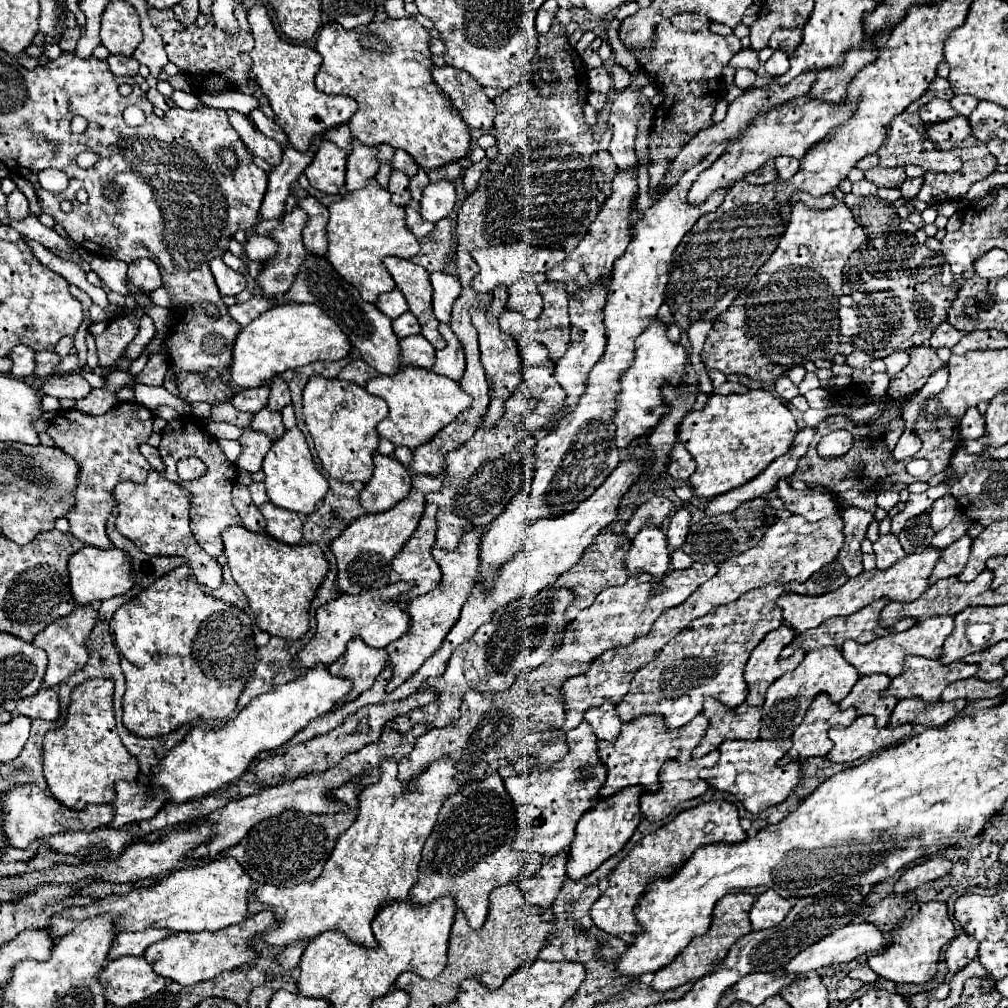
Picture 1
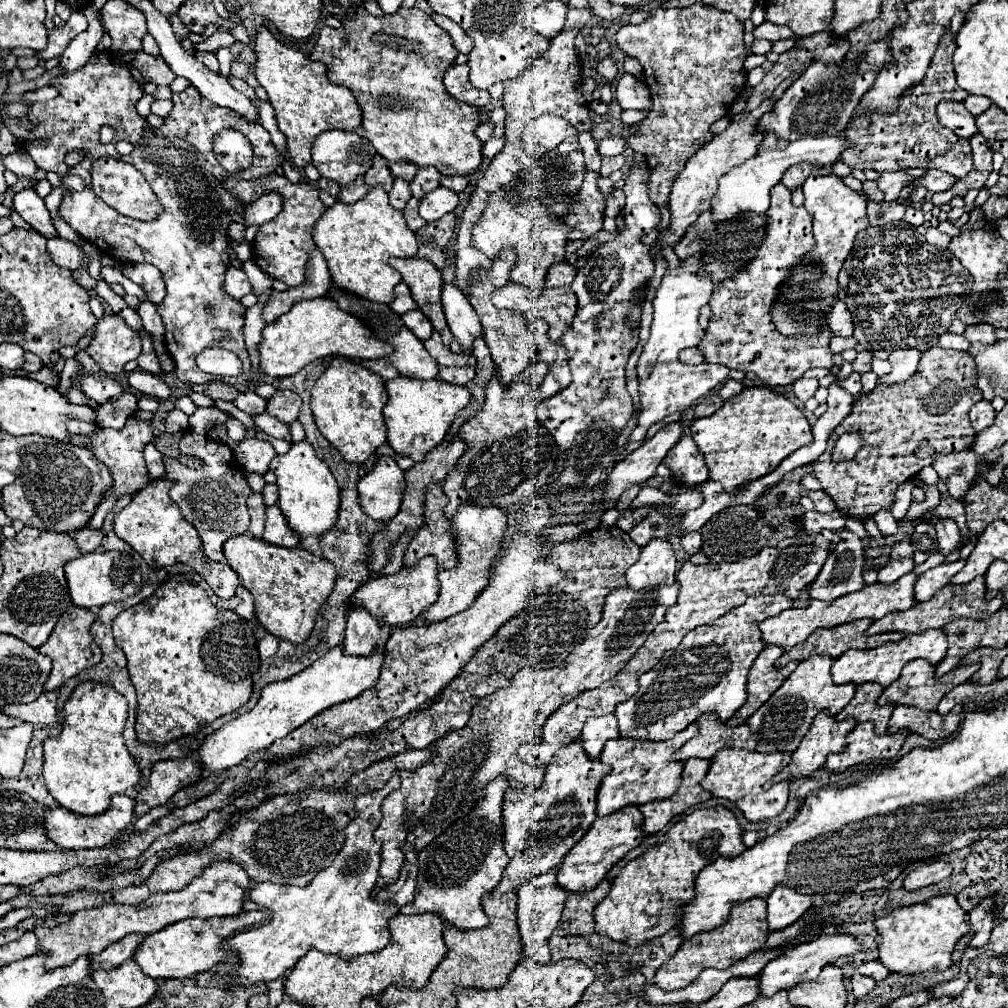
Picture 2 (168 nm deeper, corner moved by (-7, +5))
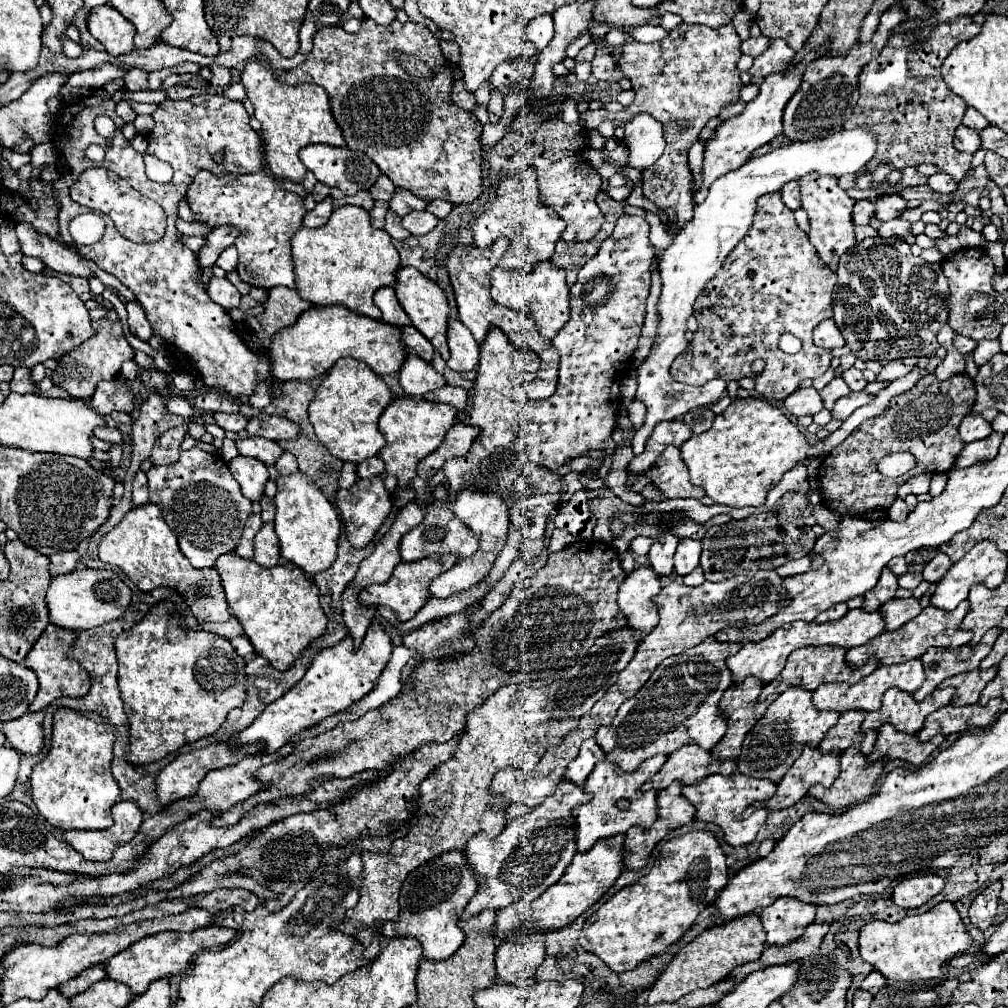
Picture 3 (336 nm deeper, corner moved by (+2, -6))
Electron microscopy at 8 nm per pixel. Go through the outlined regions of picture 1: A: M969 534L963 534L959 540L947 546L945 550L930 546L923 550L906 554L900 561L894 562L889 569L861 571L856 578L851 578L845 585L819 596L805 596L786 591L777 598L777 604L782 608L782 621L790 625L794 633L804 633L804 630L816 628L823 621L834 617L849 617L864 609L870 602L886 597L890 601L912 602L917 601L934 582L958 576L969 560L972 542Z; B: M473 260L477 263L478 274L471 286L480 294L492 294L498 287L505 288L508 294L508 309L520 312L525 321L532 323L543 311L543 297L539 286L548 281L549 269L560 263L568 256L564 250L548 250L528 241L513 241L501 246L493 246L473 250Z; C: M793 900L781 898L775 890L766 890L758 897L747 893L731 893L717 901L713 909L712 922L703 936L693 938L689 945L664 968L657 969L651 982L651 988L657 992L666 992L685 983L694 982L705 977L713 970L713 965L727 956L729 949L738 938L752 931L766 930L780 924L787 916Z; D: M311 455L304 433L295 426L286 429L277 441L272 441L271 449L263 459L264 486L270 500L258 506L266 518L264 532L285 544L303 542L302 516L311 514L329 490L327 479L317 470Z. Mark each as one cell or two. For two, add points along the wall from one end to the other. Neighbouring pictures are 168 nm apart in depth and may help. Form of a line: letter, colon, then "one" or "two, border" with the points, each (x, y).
A: two, border (943, 550), (930, 571), (929, 581), (932, 584)
B: one
C: two, border (757, 897), (748, 913), (752, 930)
D: two, border (269, 501), (282, 508), (295, 511), (301, 516)

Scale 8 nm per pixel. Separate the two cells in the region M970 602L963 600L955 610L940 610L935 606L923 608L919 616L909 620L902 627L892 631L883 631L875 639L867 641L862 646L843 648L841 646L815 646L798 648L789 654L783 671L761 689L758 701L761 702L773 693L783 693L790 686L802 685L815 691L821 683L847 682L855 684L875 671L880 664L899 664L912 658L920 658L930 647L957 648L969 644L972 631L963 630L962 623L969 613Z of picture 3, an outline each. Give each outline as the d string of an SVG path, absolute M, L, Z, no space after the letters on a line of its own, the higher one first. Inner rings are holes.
M963 600L955 610L940 610L935 606L923 608L919 616L909 620L902 627L892 631L883 631L875 636L875 639L867 641L862 646L854 646L847 649L845 659L850 667L860 667L868 658L878 658L880 664L899 664L912 658L920 658L930 647L957 648L963 644L969 644L972 640L972 631L963 630L962 623L969 613L970 602Z
M830 645L798 648L789 654L785 667L783 671L779 673L779 676L761 689L761 695L758 701L761 702L765 700L769 694L776 692L783 693L786 689L790 688L790 686L802 685L804 688L815 691L821 683L838 681L855 684L875 671L880 665L879 659L871 656L863 666L850 667L845 659L846 652L846 648Z

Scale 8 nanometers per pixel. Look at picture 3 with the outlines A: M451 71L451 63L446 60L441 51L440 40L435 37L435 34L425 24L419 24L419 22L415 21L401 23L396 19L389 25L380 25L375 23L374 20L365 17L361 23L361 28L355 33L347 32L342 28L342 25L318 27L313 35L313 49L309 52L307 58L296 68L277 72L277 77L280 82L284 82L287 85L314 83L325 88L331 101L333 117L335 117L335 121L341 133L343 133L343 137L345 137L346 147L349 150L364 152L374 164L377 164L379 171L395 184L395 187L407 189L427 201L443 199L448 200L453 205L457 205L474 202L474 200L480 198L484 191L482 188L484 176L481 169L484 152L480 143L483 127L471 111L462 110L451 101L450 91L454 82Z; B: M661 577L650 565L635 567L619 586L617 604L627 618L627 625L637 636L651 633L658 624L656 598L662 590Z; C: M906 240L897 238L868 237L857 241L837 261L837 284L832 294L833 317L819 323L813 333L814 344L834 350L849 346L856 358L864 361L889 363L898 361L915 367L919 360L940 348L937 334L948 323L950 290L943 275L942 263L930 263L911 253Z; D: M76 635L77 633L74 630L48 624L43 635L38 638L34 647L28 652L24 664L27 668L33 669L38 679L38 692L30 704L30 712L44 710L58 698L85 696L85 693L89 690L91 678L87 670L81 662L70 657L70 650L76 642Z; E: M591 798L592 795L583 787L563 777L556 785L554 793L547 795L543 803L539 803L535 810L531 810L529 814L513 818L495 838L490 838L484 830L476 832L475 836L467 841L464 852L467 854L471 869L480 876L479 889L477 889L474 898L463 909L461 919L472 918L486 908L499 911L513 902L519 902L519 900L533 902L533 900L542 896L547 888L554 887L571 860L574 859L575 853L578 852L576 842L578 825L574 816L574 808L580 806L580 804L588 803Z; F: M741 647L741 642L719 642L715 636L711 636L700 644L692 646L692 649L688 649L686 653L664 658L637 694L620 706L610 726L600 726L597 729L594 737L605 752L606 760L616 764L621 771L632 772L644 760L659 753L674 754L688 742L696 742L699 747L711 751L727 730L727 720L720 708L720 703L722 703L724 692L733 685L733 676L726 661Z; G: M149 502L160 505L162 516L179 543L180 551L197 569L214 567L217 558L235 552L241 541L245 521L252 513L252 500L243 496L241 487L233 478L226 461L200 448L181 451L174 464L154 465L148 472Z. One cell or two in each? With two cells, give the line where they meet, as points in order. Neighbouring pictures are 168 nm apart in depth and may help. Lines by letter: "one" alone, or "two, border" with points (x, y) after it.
A: one
B: one
C: two, border (832, 318), (840, 331), (846, 344)
D: one
E: one
F: one
G: one

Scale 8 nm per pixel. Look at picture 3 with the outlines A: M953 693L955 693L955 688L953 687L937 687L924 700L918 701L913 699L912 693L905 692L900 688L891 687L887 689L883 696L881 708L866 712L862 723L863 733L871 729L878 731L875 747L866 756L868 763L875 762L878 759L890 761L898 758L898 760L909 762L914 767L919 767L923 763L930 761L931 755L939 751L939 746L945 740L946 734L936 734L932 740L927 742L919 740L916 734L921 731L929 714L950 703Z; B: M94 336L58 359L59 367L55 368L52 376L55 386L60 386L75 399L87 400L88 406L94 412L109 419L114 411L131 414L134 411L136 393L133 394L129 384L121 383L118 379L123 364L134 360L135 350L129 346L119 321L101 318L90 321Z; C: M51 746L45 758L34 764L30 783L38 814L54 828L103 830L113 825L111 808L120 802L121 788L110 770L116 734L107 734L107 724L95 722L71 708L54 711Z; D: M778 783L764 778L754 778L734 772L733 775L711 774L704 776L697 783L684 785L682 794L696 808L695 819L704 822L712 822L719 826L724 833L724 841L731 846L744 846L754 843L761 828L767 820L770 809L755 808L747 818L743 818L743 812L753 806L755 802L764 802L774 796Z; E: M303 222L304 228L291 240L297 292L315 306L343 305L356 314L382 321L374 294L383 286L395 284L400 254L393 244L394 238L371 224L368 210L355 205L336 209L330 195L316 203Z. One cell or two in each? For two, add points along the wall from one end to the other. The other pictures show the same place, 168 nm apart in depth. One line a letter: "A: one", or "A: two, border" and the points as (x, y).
A: two, border (878, 730), (883, 723), (887, 722), (892, 723), (901, 731), (915, 735)
B: two, border (115, 379), (100, 381), (94, 387), (94, 391), (87, 400)
C: one
D: one
E: two, border (335, 208), (322, 225), (318, 227), (304, 227)

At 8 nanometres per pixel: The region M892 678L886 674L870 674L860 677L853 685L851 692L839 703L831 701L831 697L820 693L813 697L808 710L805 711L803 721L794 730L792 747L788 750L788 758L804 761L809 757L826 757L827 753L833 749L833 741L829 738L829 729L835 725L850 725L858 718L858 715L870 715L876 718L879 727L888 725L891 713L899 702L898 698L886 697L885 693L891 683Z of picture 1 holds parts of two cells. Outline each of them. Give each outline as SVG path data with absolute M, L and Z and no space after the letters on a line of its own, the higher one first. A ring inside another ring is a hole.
M878 673L860 677L851 692L839 702L841 710L853 706L858 715L873 716L877 726L887 726L891 713L899 702L898 698L885 696L891 680L890 676Z
M818 694L794 730L788 758L801 761L809 757L825 758L834 746L828 735L829 729L835 725L850 725L857 718L858 712L853 706L841 710L839 703L831 701L830 696Z

